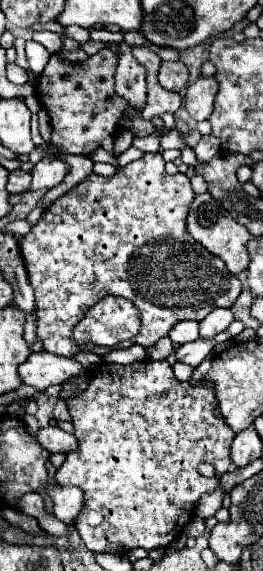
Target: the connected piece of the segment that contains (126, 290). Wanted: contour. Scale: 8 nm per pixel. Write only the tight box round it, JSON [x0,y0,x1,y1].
[19,153,243,357]

